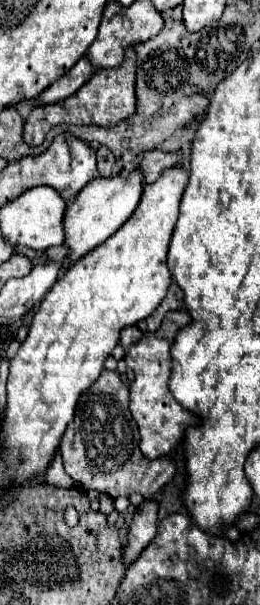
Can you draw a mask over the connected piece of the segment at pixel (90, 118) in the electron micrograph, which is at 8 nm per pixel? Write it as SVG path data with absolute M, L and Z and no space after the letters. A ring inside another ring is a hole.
M133 47L127 49L125 61L115 69L97 69L93 77L71 97L53 103L53 105L37 105L33 107L29 119L25 121L25 133L23 141L29 145L41 145L47 131L59 123L71 123L71 125L99 125L99 127L113 127L119 121L127 119L137 109L137 97L135 97L135 67L137 67L137 53Z

